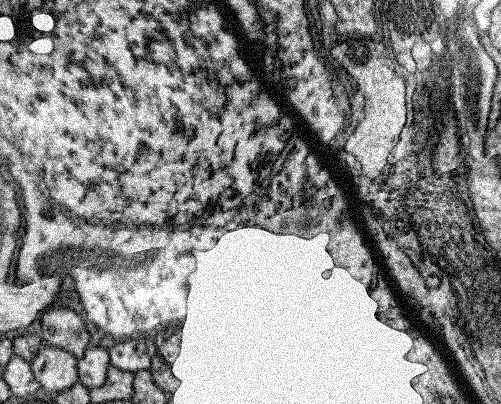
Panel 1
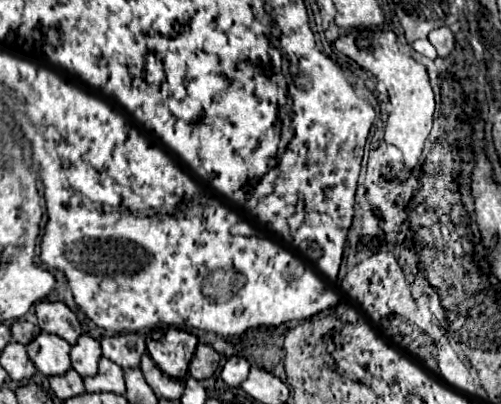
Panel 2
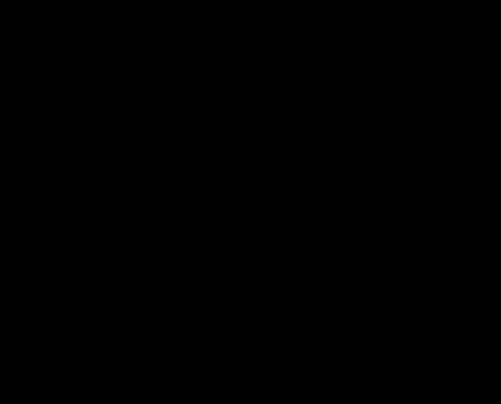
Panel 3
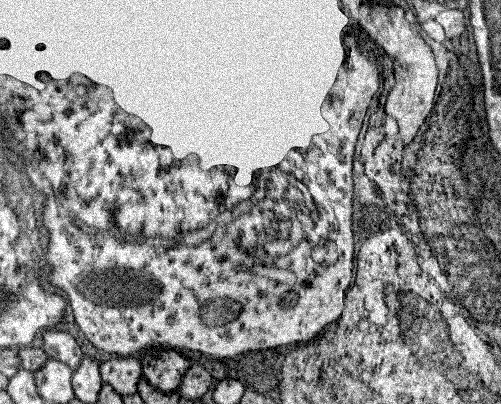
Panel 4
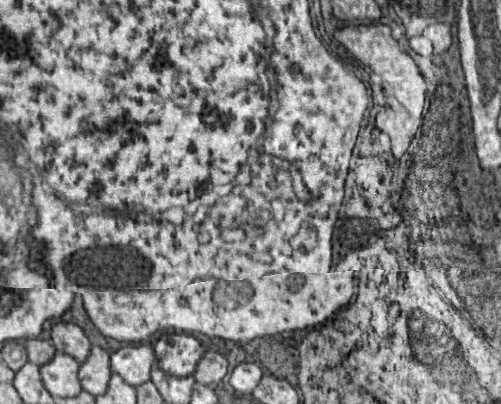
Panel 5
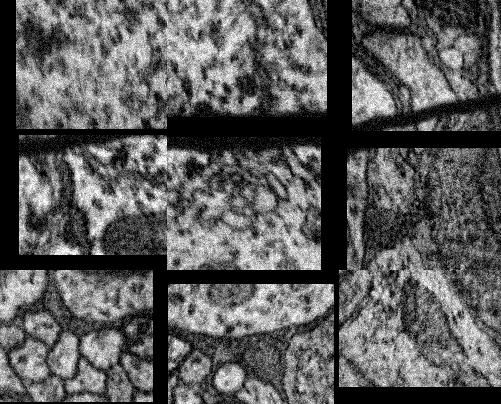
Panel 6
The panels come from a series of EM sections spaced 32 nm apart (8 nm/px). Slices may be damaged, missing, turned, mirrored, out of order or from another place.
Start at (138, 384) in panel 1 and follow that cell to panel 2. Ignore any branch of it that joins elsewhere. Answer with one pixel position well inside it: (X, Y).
(141, 398)

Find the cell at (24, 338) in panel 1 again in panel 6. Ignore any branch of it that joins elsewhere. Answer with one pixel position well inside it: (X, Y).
(10, 337)

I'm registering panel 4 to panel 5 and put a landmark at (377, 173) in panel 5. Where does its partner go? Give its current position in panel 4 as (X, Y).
(384, 160)

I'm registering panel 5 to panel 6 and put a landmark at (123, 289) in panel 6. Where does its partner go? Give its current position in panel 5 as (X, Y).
(148, 306)

